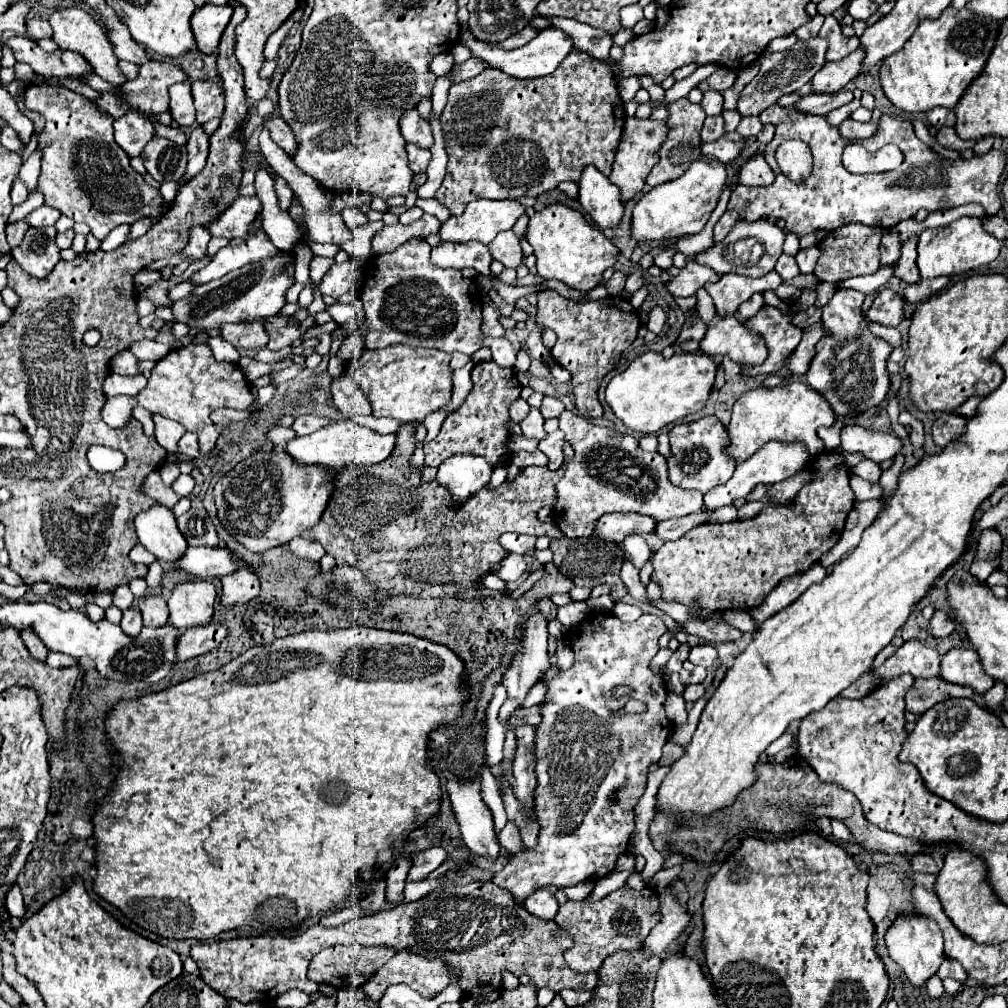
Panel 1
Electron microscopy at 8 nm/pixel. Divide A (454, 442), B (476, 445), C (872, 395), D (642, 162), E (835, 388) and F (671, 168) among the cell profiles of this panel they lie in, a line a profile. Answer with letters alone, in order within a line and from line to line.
A B
C E
D
F

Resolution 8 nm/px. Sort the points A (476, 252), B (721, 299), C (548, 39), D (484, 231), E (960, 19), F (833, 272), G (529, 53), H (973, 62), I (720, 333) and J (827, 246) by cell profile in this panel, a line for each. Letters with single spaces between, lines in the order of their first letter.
A
B
C G
D
E H
F J
I

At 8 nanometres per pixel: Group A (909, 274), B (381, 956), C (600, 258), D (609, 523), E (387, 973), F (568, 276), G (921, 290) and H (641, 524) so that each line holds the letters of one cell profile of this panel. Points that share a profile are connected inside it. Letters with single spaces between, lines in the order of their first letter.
A
B
C F
D H
E
G

